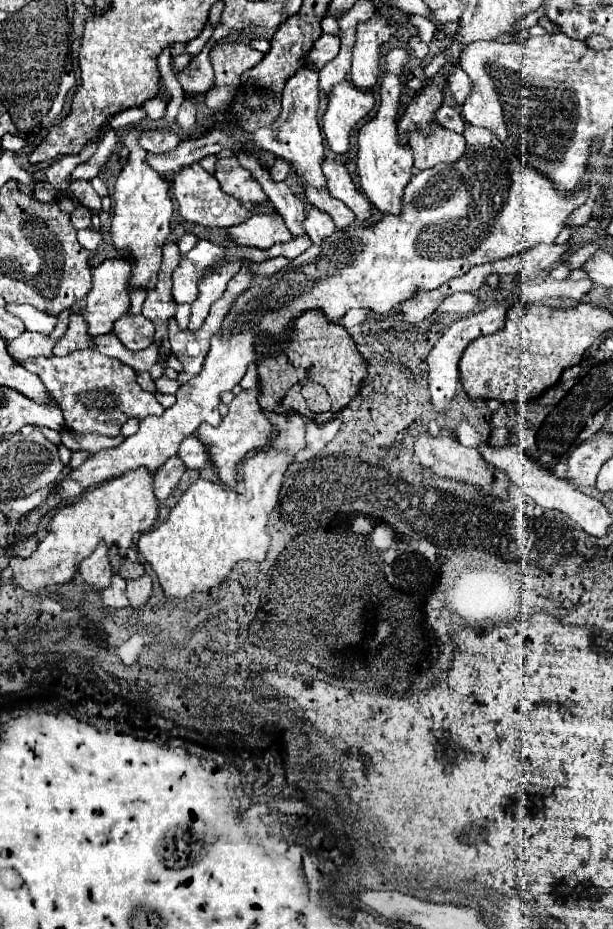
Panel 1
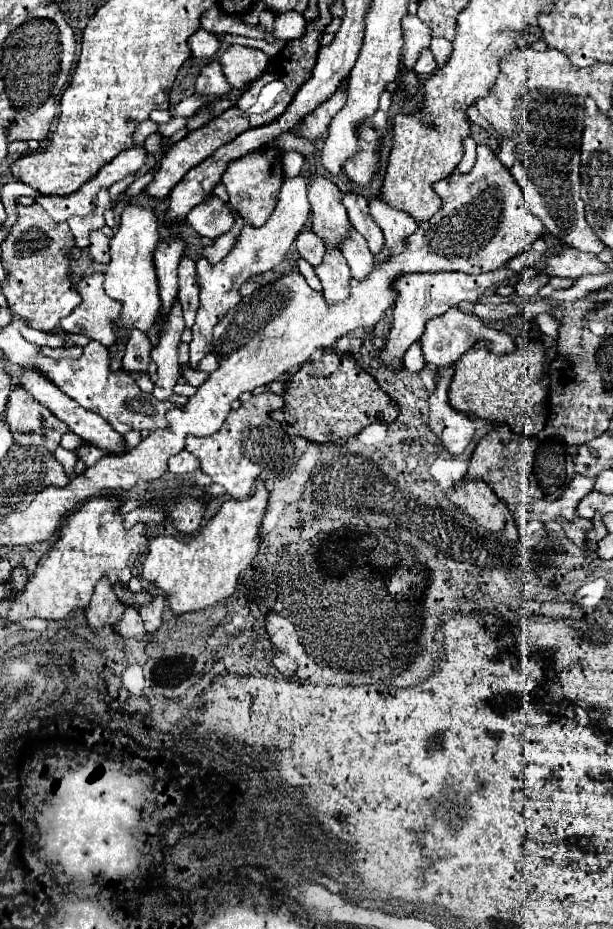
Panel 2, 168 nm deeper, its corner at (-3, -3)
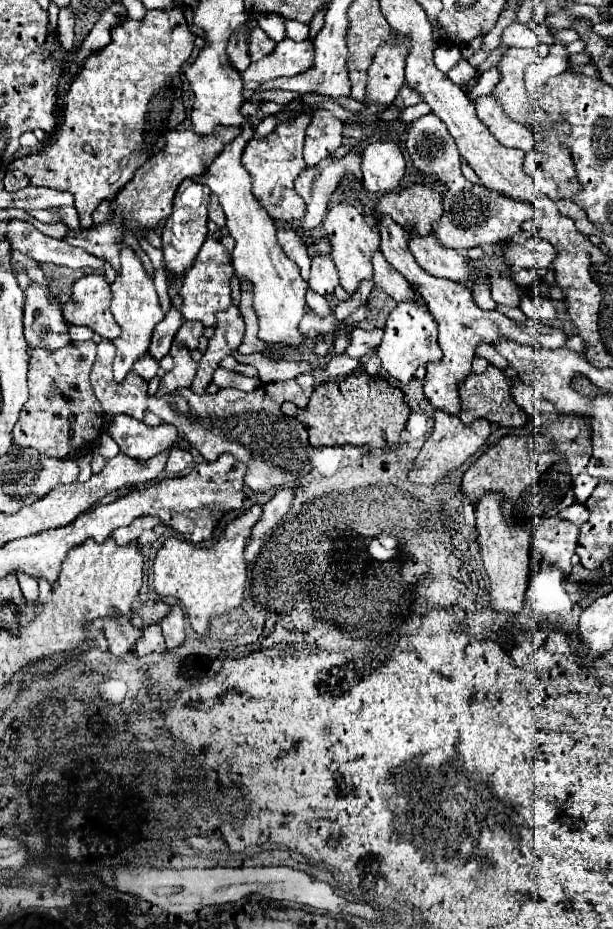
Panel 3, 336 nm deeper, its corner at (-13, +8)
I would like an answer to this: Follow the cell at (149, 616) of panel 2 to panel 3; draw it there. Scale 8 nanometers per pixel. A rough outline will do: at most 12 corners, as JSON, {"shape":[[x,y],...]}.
{"shape":[[178,605],[160,621],[168,649],[182,645],[186,623]]}

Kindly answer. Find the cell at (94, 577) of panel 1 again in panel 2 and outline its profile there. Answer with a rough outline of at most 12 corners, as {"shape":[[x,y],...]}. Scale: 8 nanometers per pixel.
{"shape":[[108,580],[96,584],[86,610],[92,632],[116,630],[124,608]]}

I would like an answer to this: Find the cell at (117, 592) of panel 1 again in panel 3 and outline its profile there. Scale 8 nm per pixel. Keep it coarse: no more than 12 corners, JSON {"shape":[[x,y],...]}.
{"shape":[[146,625],[138,655],[166,651],[160,625]]}

